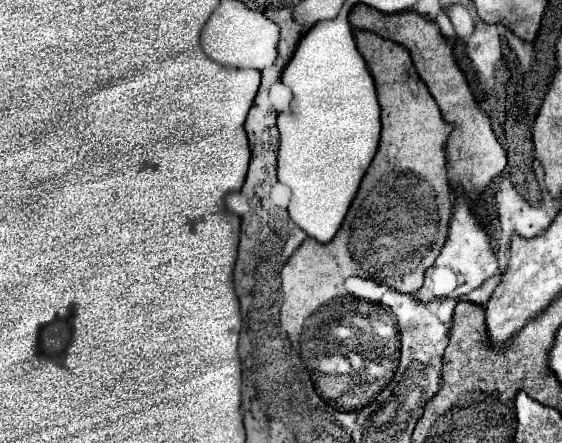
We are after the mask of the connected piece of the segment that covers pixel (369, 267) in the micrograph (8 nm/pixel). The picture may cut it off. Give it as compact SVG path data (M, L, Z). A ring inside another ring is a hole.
M361 29L355 31L355 41L377 85L377 95L381 103L381 123L383 123L381 143L359 187L359 193L333 241L321 245L307 237L297 249L297 253L293 253L285 263L285 267L281 269L281 291L283 291L281 327L285 329L291 341L297 341L297 333L303 331L305 321L317 311L317 307L323 307L335 297L345 295L343 281L351 275L379 279L387 287L401 293L417 291L423 285L425 271L433 265L435 257L445 245L447 227L453 211L451 185L447 179L445 153L443 153L445 137L451 133L451 125L443 121L441 111L435 99L431 97L427 85L419 79L411 63L409 51L389 39L383 39L371 31L361 31Z

